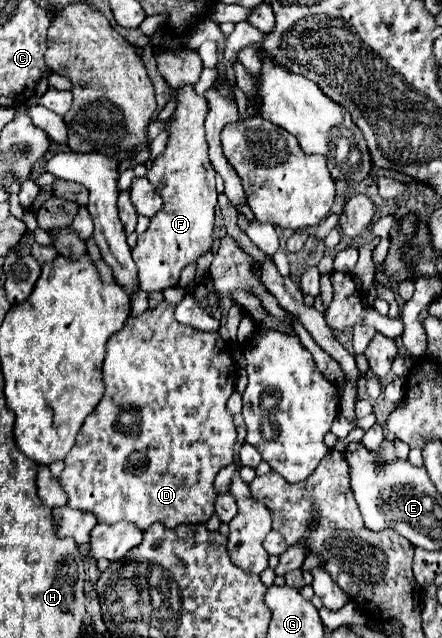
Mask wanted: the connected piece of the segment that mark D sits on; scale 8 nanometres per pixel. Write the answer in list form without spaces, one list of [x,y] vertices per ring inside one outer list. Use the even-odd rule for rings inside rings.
[[[160,302],[156,308],[146,310],[138,318],[130,316],[124,328],[108,340],[106,360],[104,360],[104,384],[106,384],[106,392],[100,404],[92,410],[92,414],[86,416],[76,436],[76,444],[64,460],[66,468],[60,474],[60,484],[68,496],[68,506],[84,510],[84,512],[92,512],[98,518],[98,522],[116,524],[124,520],[124,522],[136,524],[140,530],[148,530],[154,522],[160,522],[168,528],[176,528],[178,524],[204,524],[212,516],[214,500],[218,496],[214,490],[214,478],[234,458],[236,428],[232,422],[232,414],[226,410],[226,400],[230,398],[236,386],[236,364],[232,360],[230,346],[220,338],[218,332],[196,332],[196,328],[178,324],[174,318],[174,306],[168,302]]]

